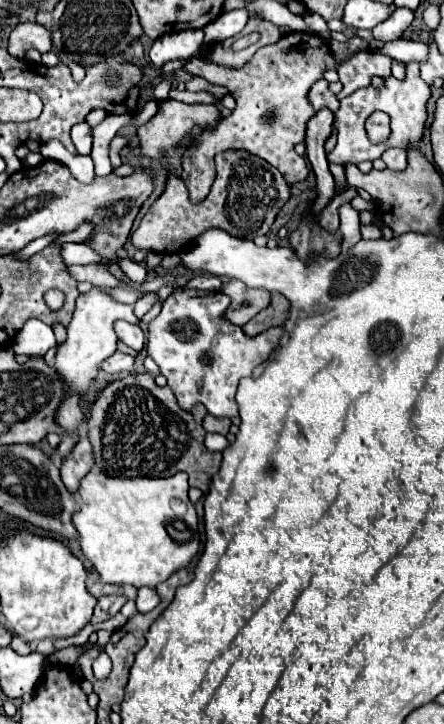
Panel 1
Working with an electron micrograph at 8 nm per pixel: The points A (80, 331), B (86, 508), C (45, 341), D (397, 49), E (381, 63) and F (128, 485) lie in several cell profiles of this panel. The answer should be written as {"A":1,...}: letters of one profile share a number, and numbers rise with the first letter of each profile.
{"A":1,"B":2,"C":3,"D":4,"E":5,"F":2}

